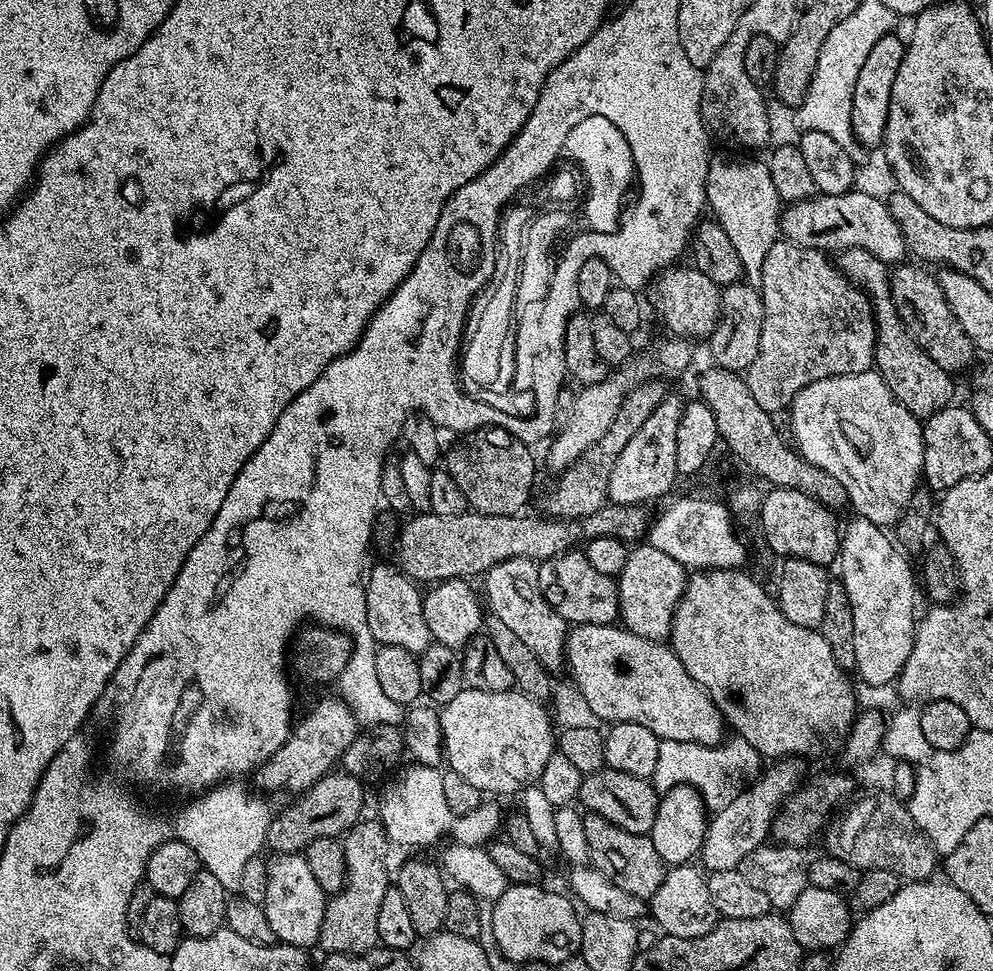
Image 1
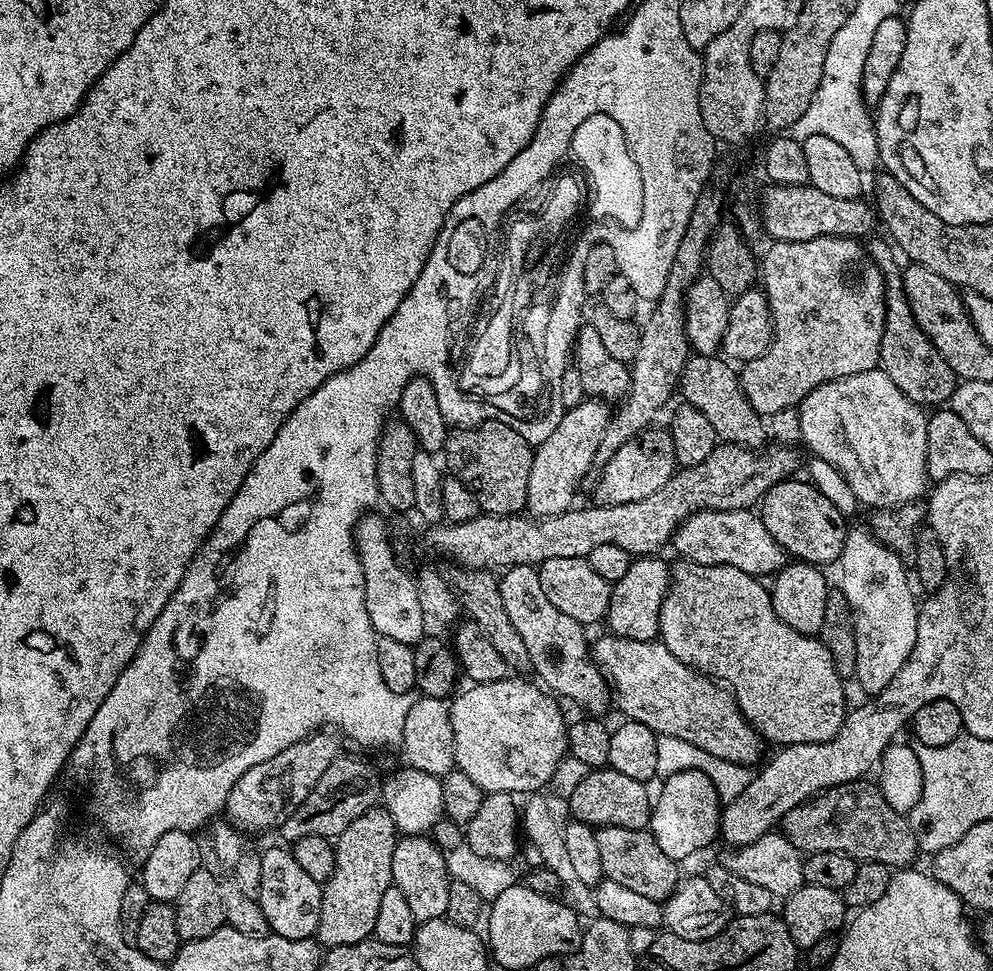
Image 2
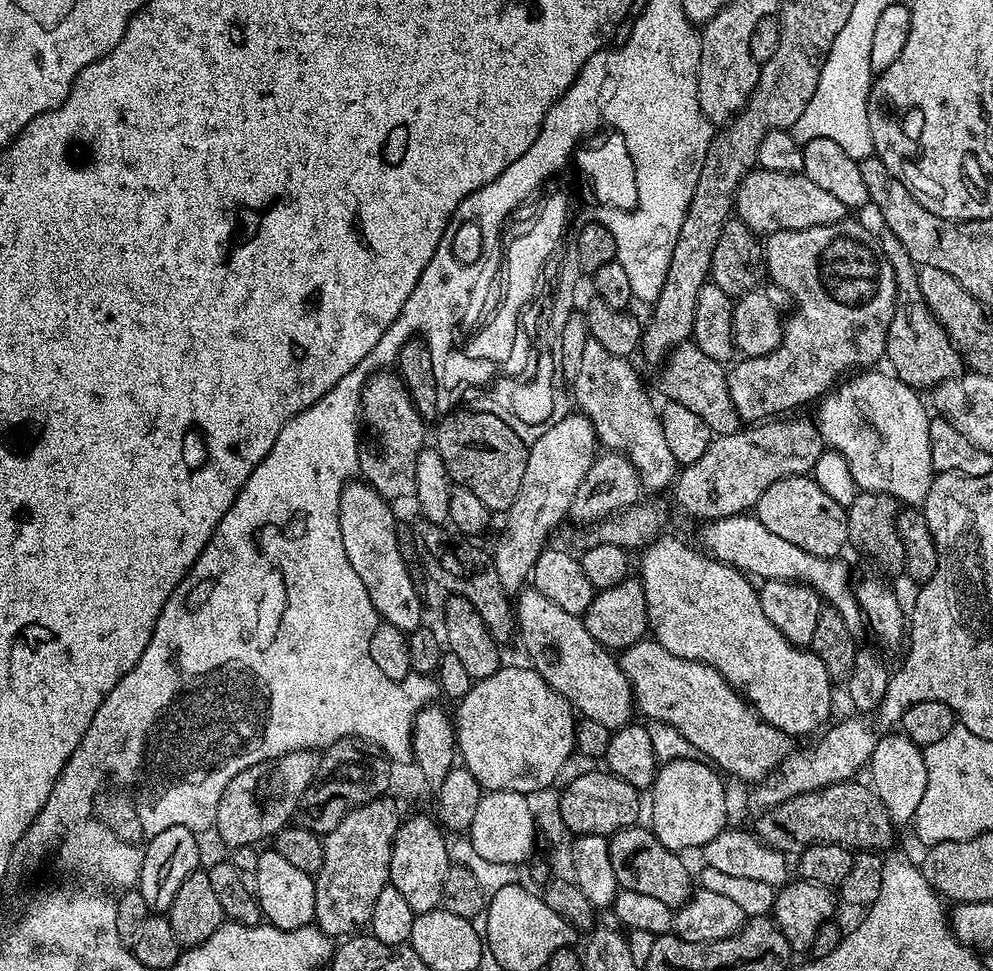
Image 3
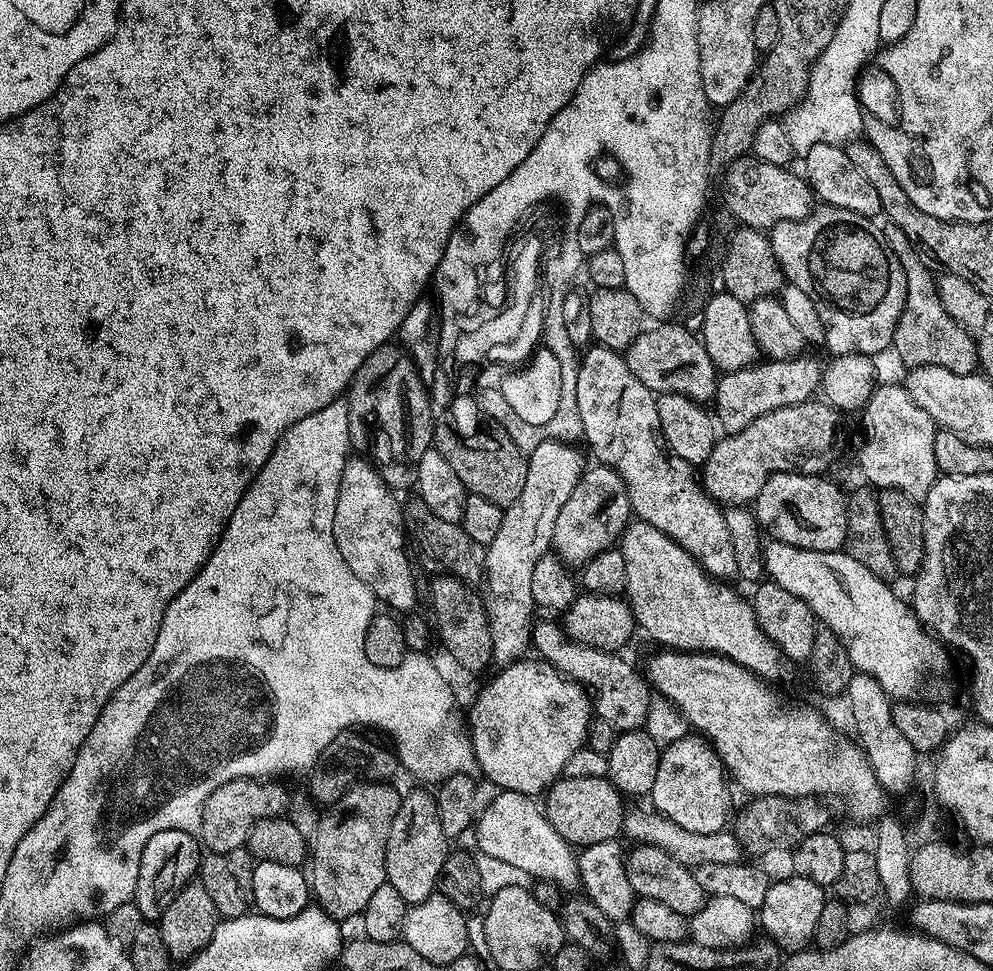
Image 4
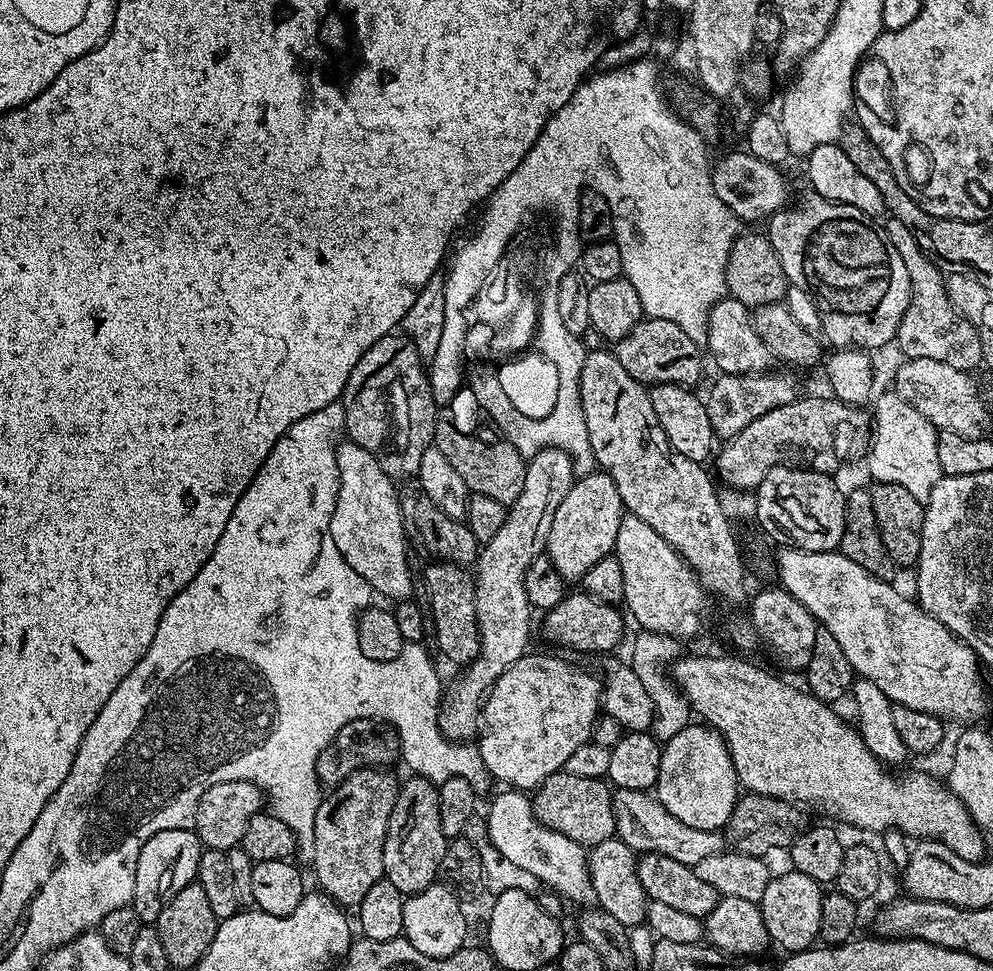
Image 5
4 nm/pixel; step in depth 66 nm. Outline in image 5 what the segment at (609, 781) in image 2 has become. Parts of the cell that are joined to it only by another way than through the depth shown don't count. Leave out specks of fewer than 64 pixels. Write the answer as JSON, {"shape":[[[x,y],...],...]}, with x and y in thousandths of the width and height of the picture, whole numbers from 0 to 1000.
{"shape":[[[567,793],[554,797],[550,805],[539,813],[535,821],[540,844],[562,859],[570,859],[578,867],[595,871],[620,861],[620,835],[616,825],[617,813],[608,803],[582,801]]]}

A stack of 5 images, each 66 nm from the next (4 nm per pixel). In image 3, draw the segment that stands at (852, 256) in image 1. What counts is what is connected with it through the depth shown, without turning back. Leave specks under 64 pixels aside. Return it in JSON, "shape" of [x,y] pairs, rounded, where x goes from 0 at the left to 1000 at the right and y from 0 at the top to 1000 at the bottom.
{"shape":[[[887,234],[884,246],[886,256],[900,278],[902,291],[900,327],[896,327],[896,340],[890,357],[892,371],[898,374],[897,382],[905,391],[923,402],[939,402],[949,393],[971,386],[971,370],[928,307],[928,299],[924,295],[924,274],[895,235]]]}

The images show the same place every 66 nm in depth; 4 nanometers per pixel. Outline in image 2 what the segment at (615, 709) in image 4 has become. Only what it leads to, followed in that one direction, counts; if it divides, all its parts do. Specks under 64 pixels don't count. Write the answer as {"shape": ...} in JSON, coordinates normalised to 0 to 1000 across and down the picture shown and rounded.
{"shape":[[[517,581],[503,594],[504,611],[506,612],[506,624],[510,624],[510,632],[514,632],[514,641],[518,641],[518,649],[526,653],[526,661],[530,665],[530,674],[534,674],[536,683],[535,691],[541,692],[543,703],[551,712],[567,719],[569,722],[577,721],[584,729],[589,729],[589,734],[604,739],[609,735],[612,725],[614,729],[614,705],[608,698],[607,692],[603,691],[599,680],[594,676],[594,659],[588,656],[589,644],[578,641],[571,632],[566,632],[562,624],[554,621],[554,616],[546,609],[544,590],[534,581]]]}

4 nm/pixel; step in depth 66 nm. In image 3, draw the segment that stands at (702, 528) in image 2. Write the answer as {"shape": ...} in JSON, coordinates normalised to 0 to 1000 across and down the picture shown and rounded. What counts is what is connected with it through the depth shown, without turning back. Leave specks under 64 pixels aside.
{"shape":[[[759,529],[714,536],[706,544],[709,545],[705,548],[704,563],[718,577],[736,581],[758,594],[765,593],[766,598],[801,597],[812,601],[833,619],[836,625],[844,628],[844,632],[848,632],[848,641],[852,641],[859,653],[865,652],[866,643],[868,647],[868,629],[862,619],[859,598],[854,598],[854,585],[849,581],[849,576],[812,571],[812,566],[800,562],[800,558],[792,558],[792,554],[783,554],[783,550],[771,546],[771,542],[767,542]]]}

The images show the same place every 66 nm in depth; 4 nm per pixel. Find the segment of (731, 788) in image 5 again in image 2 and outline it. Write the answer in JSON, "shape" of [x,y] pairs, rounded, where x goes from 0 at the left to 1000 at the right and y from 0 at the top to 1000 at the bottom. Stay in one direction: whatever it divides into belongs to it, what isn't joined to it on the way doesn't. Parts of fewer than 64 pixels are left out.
{"shape":[[[684,794],[670,800],[666,807],[668,809],[658,825],[653,855],[675,884],[689,888],[722,864],[727,829],[715,801],[706,794]]]}

